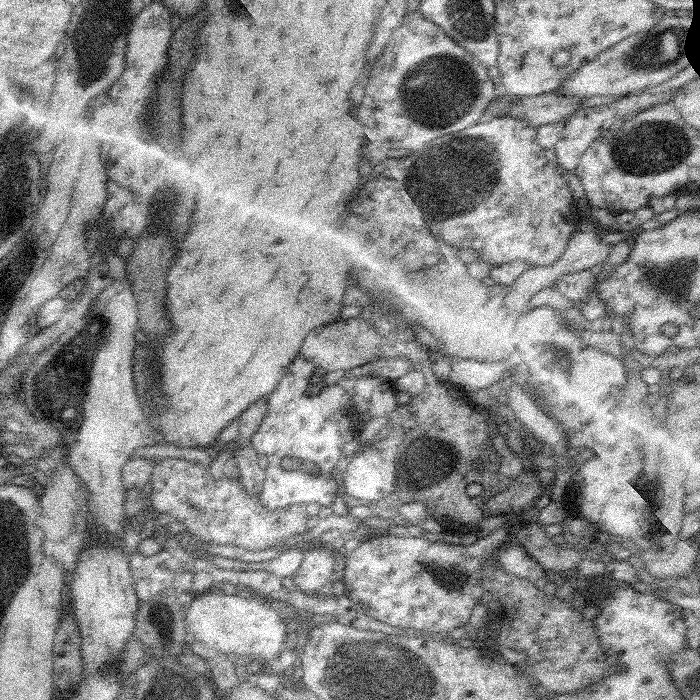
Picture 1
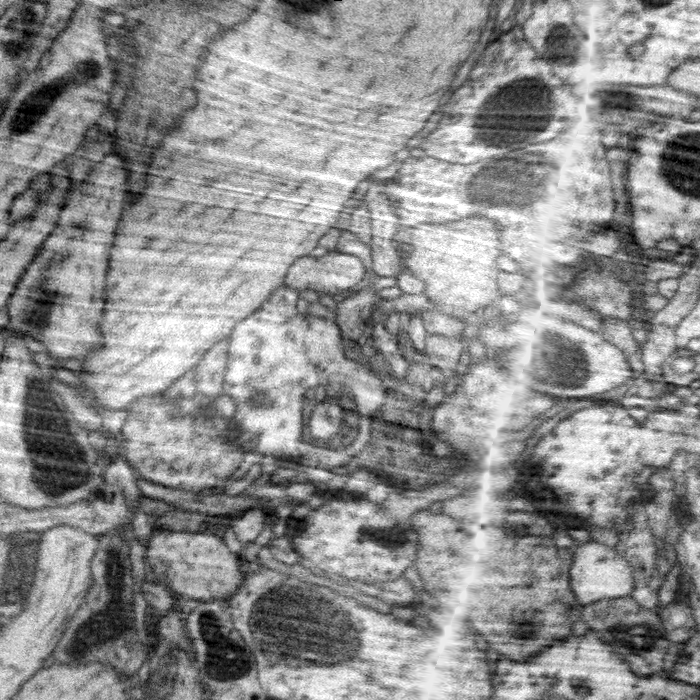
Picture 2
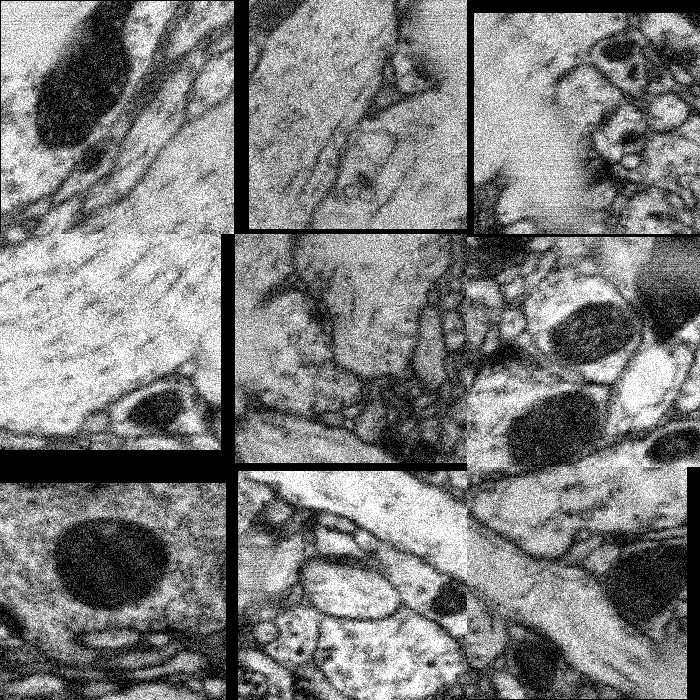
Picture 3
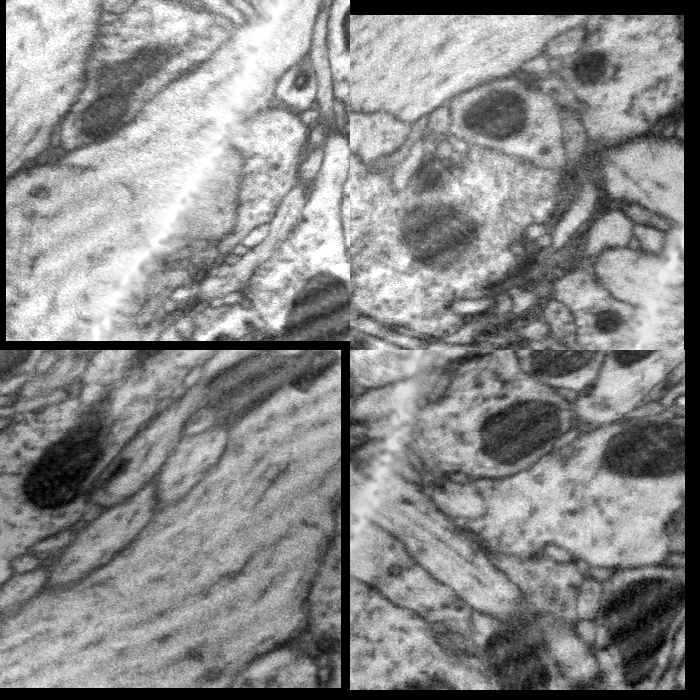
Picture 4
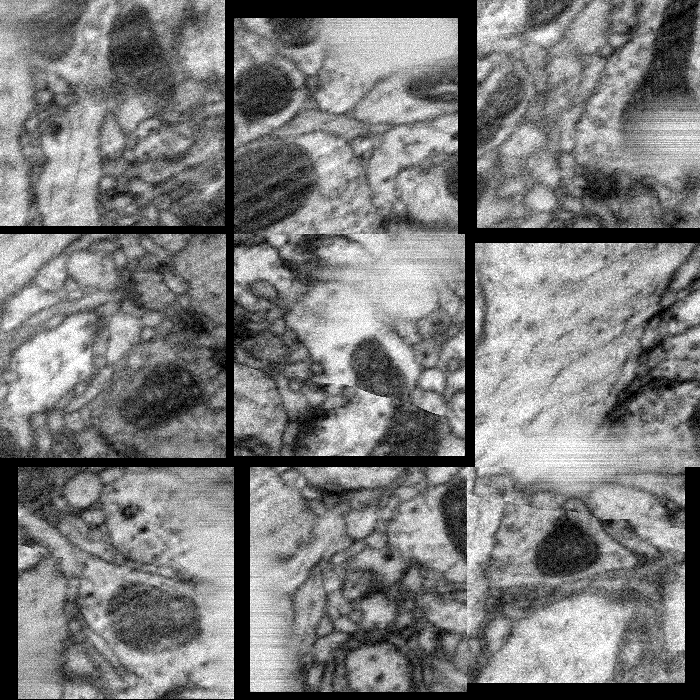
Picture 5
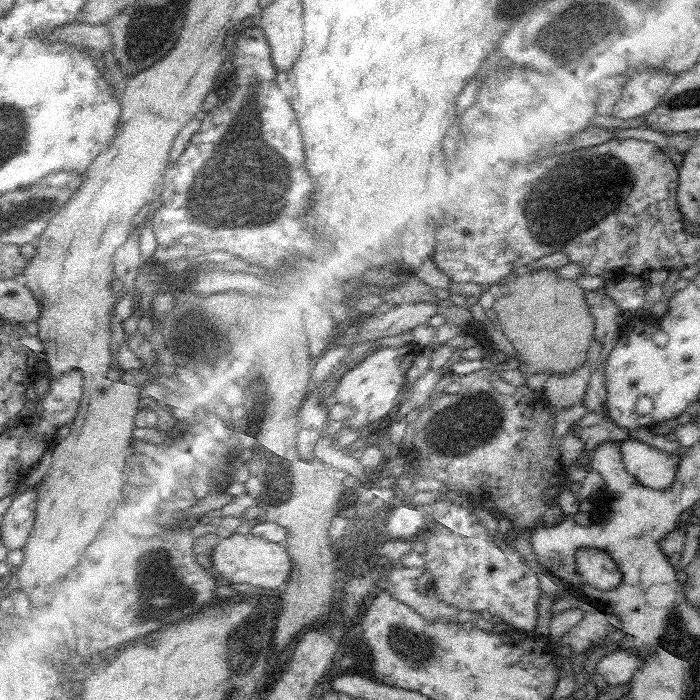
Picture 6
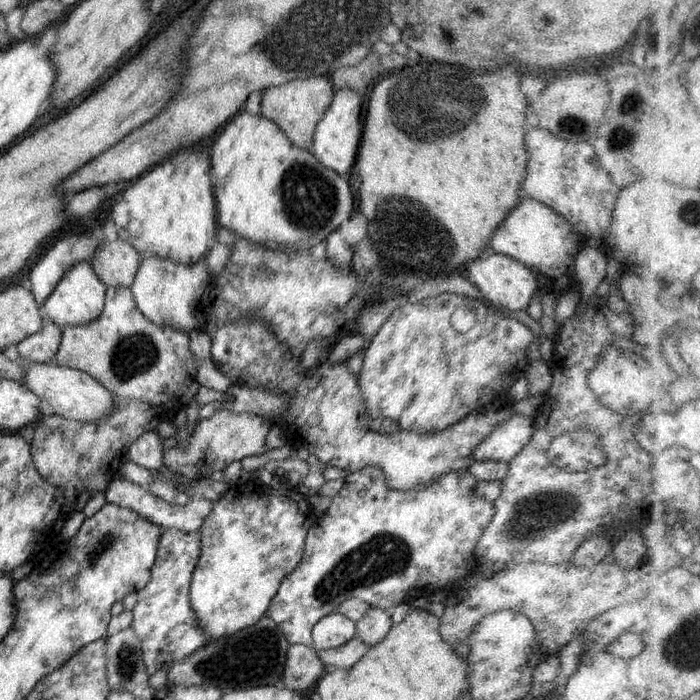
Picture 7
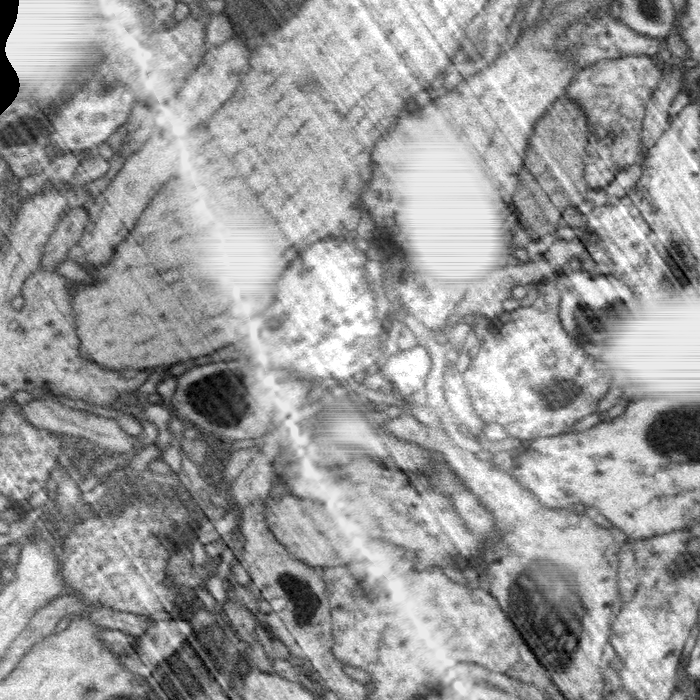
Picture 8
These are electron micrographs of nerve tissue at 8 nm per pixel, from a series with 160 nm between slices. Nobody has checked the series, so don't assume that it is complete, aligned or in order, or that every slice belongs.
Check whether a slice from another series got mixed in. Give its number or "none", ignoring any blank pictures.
7

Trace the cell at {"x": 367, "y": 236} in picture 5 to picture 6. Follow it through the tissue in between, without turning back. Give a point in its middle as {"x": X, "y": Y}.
{"x": 653, "y": 469}

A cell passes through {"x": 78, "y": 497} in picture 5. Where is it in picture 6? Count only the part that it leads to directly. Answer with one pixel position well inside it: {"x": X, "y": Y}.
{"x": 406, "y": 522}

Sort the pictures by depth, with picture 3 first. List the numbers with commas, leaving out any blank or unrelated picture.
3, 4, 8, 2, 1, 5, 6

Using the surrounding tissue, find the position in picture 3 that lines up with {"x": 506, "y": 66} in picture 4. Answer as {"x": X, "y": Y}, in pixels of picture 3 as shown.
{"x": 167, "y": 370}

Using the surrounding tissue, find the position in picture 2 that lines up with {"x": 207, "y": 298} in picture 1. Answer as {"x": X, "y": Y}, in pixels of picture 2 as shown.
{"x": 198, "y": 214}

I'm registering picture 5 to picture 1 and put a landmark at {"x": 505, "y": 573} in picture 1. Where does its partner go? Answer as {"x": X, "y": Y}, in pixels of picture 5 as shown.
{"x": 241, "y": 278}

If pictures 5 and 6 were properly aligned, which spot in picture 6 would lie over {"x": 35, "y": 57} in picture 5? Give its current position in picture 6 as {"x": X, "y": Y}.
{"x": 100, "y": 350}

